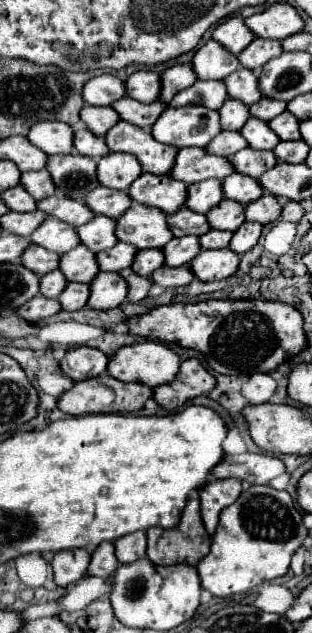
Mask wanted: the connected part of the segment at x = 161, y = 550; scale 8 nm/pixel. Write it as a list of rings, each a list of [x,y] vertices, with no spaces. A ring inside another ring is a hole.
[[[191,496],[175,530],[147,530],[147,558],[161,566],[197,564],[207,554],[209,542],[199,514],[199,498]]]

